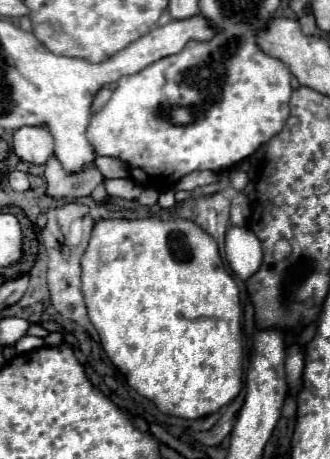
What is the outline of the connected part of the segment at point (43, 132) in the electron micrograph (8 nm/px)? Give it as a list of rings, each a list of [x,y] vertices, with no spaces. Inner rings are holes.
[[[21,127],[13,133],[15,155],[33,165],[43,165],[53,155],[53,137],[47,127]]]

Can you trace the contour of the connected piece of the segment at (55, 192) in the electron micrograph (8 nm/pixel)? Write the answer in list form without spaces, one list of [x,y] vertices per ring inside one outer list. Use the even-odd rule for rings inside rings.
[[[51,157],[47,163],[45,163],[45,181],[47,181],[47,187],[45,187],[45,197],[51,197],[51,199],[69,199],[69,201],[75,201],[79,197],[87,197],[91,195],[91,191],[103,183],[103,175],[91,167],[83,173],[77,173],[77,175],[67,175],[59,161],[55,161],[55,157]]]

